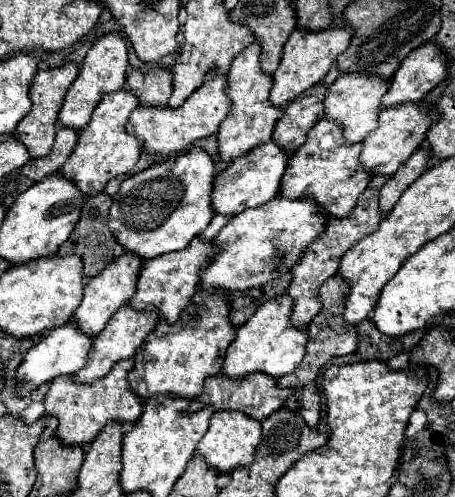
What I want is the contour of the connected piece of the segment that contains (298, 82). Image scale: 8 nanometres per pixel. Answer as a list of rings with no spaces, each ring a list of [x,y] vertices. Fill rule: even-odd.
[[[332,27],[332,29],[320,29],[320,31],[296,29],[290,35],[288,43],[284,45],[282,61],[274,73],[274,85],[270,89],[270,101],[276,107],[286,107],[296,95],[320,83],[328,73],[328,69],[332,67],[332,63],[336,61],[336,57],[348,49],[352,35],[354,31],[350,27]]]

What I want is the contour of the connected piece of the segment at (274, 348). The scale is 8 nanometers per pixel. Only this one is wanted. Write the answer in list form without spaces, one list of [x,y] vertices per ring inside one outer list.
[[[282,293],[276,299],[266,301],[258,311],[238,327],[234,343],[228,347],[222,373],[228,377],[244,377],[248,373],[262,371],[274,379],[292,373],[304,359],[308,343],[308,325],[294,327],[290,321],[294,299],[288,293]]]

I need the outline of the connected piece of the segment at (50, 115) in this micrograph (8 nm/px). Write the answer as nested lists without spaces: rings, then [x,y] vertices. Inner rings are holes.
[[[66,61],[62,67],[54,67],[54,69],[46,69],[46,71],[36,73],[32,87],[30,87],[32,109],[18,123],[18,127],[14,131],[14,137],[28,147],[28,153],[32,157],[44,157],[50,153],[50,149],[54,145],[54,135],[56,135],[56,119],[58,119],[64,95],[66,95],[68,87],[74,83],[76,75],[78,75],[78,63],[74,63],[74,61]]]

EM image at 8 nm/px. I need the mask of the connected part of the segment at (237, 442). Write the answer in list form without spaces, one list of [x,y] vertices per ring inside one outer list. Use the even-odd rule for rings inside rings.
[[[216,411],[210,419],[210,429],[206,431],[206,435],[202,437],[202,441],[198,443],[196,453],[204,455],[208,465],[214,467],[218,473],[230,473],[234,471],[238,465],[246,465],[252,463],[254,459],[254,451],[260,445],[262,439],[262,431],[260,431],[260,421],[242,413],[242,411]]]

